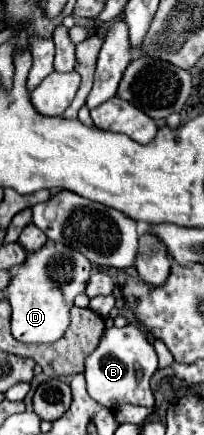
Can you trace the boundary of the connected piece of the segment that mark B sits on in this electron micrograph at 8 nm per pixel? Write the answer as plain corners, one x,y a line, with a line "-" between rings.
125,325
123,329
105,329
99,347
85,361
85,379
89,395
105,405
119,407
123,403
155,409
155,399
149,391
149,379
157,369
157,353
137,325

